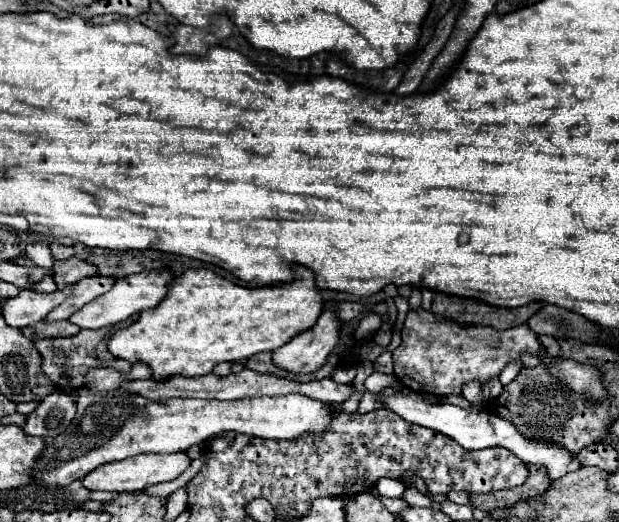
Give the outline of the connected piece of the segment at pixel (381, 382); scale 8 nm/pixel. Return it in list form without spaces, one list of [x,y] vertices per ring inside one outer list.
[[[373,371],[373,373],[367,377],[365,387],[367,387],[367,391],[371,391],[371,393],[381,393],[381,391],[385,389],[385,375]]]

